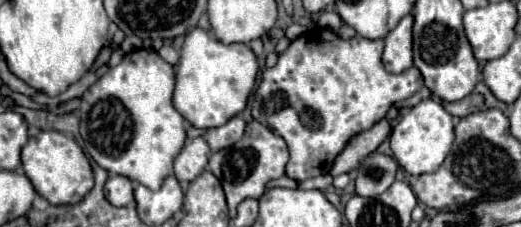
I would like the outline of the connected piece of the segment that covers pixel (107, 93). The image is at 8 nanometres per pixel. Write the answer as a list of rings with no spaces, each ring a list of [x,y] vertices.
[[[133,50],[125,54],[123,62],[115,68],[109,68],[85,94],[81,102],[81,136],[85,140],[85,150],[91,158],[103,166],[111,174],[121,174],[139,182],[151,190],[159,190],[165,176],[173,168],[173,160],[183,148],[185,142],[185,128],[183,116],[173,108],[171,96],[175,86],[175,72],[173,66],[159,58],[155,50]]]

